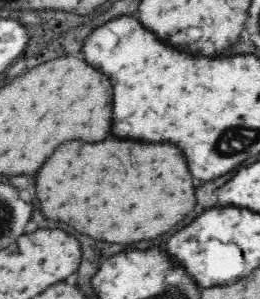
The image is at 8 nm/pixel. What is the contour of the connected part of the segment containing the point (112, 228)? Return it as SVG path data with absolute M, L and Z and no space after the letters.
M105 139L109 143L67 141L37 173L37 197L47 219L73 225L79 233L109 243L133 243L153 239L179 223L195 207L195 189L183 153L173 143L135 143Z

